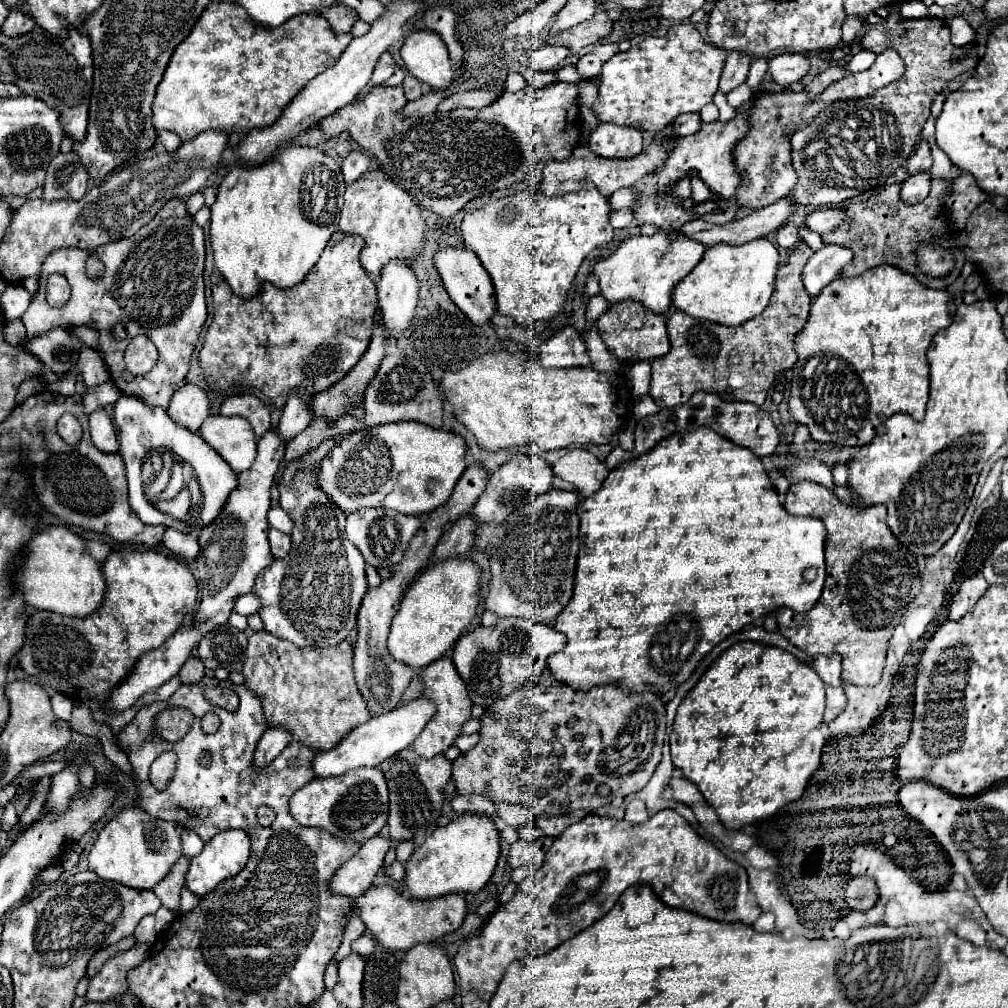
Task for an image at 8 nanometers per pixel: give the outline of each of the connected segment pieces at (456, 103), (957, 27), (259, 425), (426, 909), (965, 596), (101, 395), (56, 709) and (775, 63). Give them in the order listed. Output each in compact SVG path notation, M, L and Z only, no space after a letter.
M471 89L471 91L459 91L449 95L447 99L443 99L443 103L439 103L437 111L451 111L451 109L459 109L459 107L467 107L467 109L479 109L485 105L491 105L499 95L495 91L483 91L483 89Z
M951 17L949 31L953 45L967 45L969 41L975 41L975 31L963 17Z
M233 395L223 401L219 415L239 415L247 419L257 435L261 439L269 431L269 409L253 395Z
M391 885L373 887L367 893L363 893L363 901L359 903L361 919L365 927L371 931L371 935L387 949L407 951L409 947L421 943L421 941L435 941L445 933L453 933L467 913L467 901L461 893L449 893L435 899L415 899L415 897L403 897L397 889Z
M981 573L967 577L961 583L957 595L951 601L951 613L949 613L949 617L951 619L961 619L977 603L977 599L987 591L987 587L989 587L989 583L983 579Z
M111 379L101 385L87 387L87 391L83 393L83 411L87 411L87 415L89 415L97 409L113 405L119 399L119 391L115 391L115 387L117 385L111 383Z
M55 693L55 695L51 697L51 705L53 705L53 713L55 713L59 719L63 719L63 721L69 721L69 719L71 719L71 709L73 709L73 701L71 701L71 699L67 699L67 697L61 695L61 693Z
M781 53L767 61L769 79L781 87L789 87L795 81L801 81L803 75L809 71L809 59L801 53Z

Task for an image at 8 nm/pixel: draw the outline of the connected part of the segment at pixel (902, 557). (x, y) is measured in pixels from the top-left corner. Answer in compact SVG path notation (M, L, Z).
M803 479L789 487L783 507L791 515L811 515L823 519L827 527L827 579L819 601L809 611L797 613L787 607L775 611L779 631L811 657L839 653L843 659L843 681L853 685L879 683L885 665L887 643L897 623L891 619L893 615L883 613L883 607L893 609L895 601L897 609L907 607L921 593L917 557L907 551L887 527L887 509L883 505L845 505L831 489Z

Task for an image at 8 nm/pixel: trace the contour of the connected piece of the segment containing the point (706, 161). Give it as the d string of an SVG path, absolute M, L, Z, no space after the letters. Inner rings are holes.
M735 117L729 123L701 123L701 129L695 135L687 137L665 137L661 139L669 149L665 163L659 171L645 175L639 183L635 183L631 189L639 193L639 197L633 203L633 219L637 223L649 223L659 229L679 229L685 223L693 219L701 219L707 223L723 225L727 221L735 219L737 203L735 203L735 187L741 183L739 173L733 167L733 147L739 139L747 133L747 121L745 117ZM681 177L699 177L711 191L709 201L695 203L693 199L677 199L673 195L673 183Z

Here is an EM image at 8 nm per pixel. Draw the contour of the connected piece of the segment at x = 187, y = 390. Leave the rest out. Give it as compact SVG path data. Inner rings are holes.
M185 379L175 389L175 395L171 397L167 413L183 427L197 431L205 421L205 417L209 415L209 397L197 383L191 383Z

